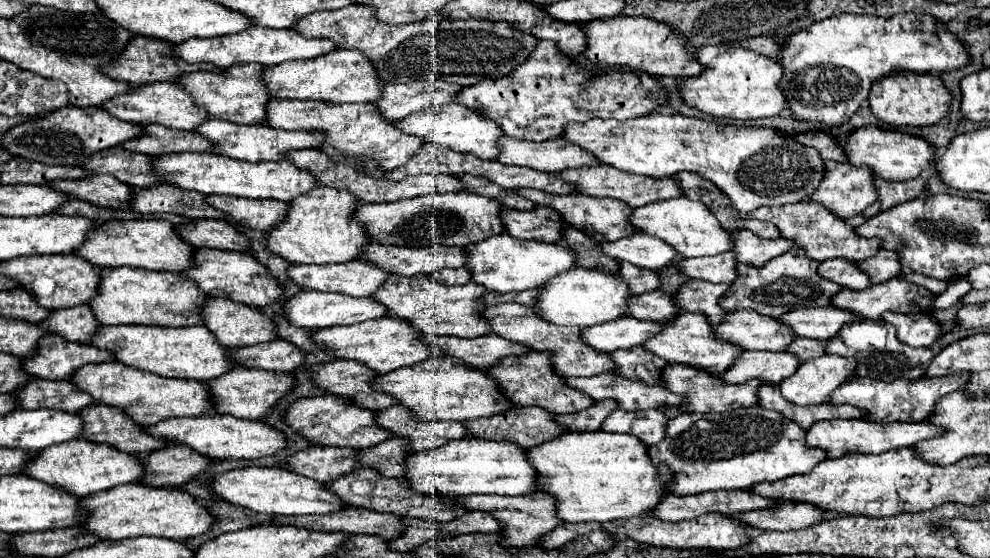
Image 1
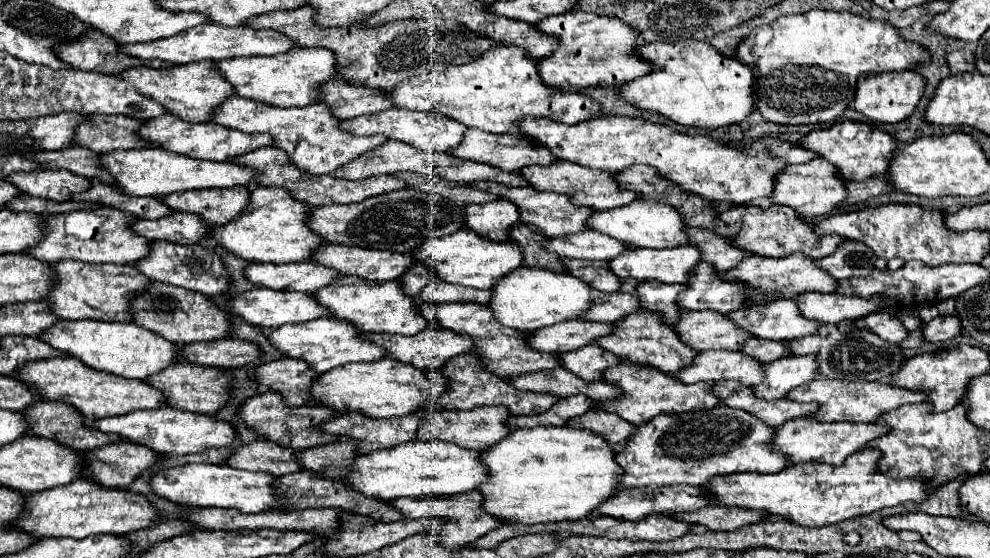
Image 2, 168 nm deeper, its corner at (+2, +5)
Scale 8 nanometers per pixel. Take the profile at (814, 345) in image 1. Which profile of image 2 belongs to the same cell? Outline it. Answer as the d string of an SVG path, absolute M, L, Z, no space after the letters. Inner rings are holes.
M747 338L741 352L759 360L759 362L771 362L771 360L777 360L777 358L789 354L785 342L781 342L781 340L779 342L777 340L761 340L761 338Z

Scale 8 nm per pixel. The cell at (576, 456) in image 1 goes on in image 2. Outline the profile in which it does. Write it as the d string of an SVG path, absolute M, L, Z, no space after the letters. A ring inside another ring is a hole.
M535 426L535 428L517 428L505 436L499 444L485 448L481 452L481 464L489 470L485 484L479 484L483 496L483 508L487 514L495 516L501 522L517 524L541 524L541 522L561 522L561 520L581 520L591 514L605 498L613 496L619 488L617 478L623 470L615 464L611 446L593 432L575 430L575 428L553 428L553 426Z

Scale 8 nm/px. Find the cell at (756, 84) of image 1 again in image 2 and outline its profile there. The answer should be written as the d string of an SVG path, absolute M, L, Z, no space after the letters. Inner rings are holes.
M691 38L679 40L679 42L651 42L651 44L637 46L635 56L639 56L641 60L647 60L649 64L659 66L659 70L619 86L619 98L639 110L665 116L667 120L681 126L695 126L695 128L707 128L707 130L737 124L743 118L747 118L747 114L753 110L753 90L751 90L753 70L737 62L735 58L721 56L707 42L699 42Z

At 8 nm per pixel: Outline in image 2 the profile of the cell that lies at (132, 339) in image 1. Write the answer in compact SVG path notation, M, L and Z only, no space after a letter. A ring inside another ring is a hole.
M57 320L55 326L39 334L39 340L43 340L45 344L49 344L59 352L65 352L71 358L81 360L85 366L93 370L101 370L123 378L143 380L155 372L161 372L169 364L175 364L179 358L175 344L129 322L125 324L125 322L97 322L97 320L81 320L81 322Z

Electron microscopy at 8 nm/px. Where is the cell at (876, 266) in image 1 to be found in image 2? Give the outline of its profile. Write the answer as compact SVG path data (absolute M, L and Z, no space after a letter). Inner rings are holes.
M845 240L831 256L819 258L815 260L815 264L835 280L841 280L853 276L867 276L875 268L875 260L877 256L865 244Z

